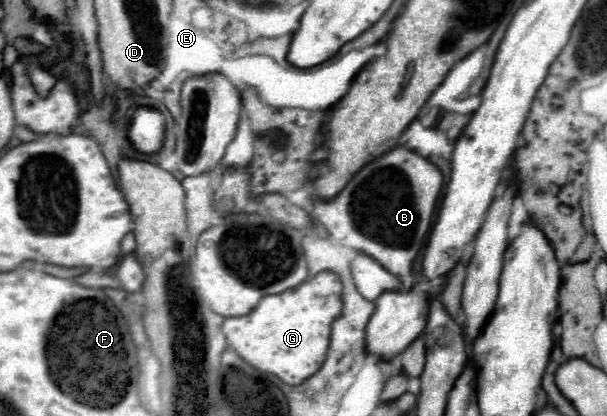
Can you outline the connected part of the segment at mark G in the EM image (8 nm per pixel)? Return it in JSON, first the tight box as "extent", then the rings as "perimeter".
{"extent":[222,272,342,386],"perimeter":[[[322,272],[294,290],[262,298],[258,308],[240,318],[226,318],[222,332],[230,348],[260,372],[278,376],[282,382],[296,386],[322,366],[330,342],[330,322],[342,306],[342,284],[334,274]]]}

